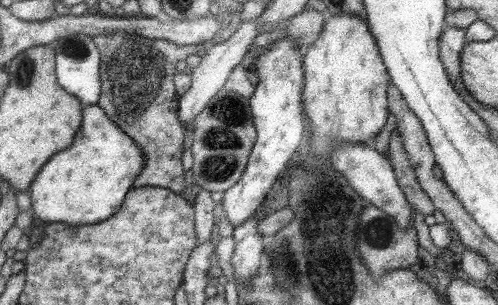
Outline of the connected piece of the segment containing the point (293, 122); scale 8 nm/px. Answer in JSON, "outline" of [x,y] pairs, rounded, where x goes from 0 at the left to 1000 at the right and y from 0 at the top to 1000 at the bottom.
{"outline":[[[552,128],[536,148],[536,161],[524,180],[502,187],[494,203],[504,233],[516,236],[516,275],[510,282],[510,302],[500,318],[500,338],[506,344],[508,407],[516,423],[516,466],[508,482],[506,508],[498,511],[498,541],[492,548],[482,590],[460,623],[448,633],[448,652],[434,672],[436,702],[452,698],[452,718],[460,725],[466,748],[484,738],[492,718],[508,705],[508,692],[524,675],[540,613],[552,600],[560,561],[572,554],[580,515],[596,489],[608,436],[608,384],[600,357],[600,298],[608,272],[608,233],[604,233],[604,193],[608,177],[600,180],[600,157],[588,161],[576,128]]]}

